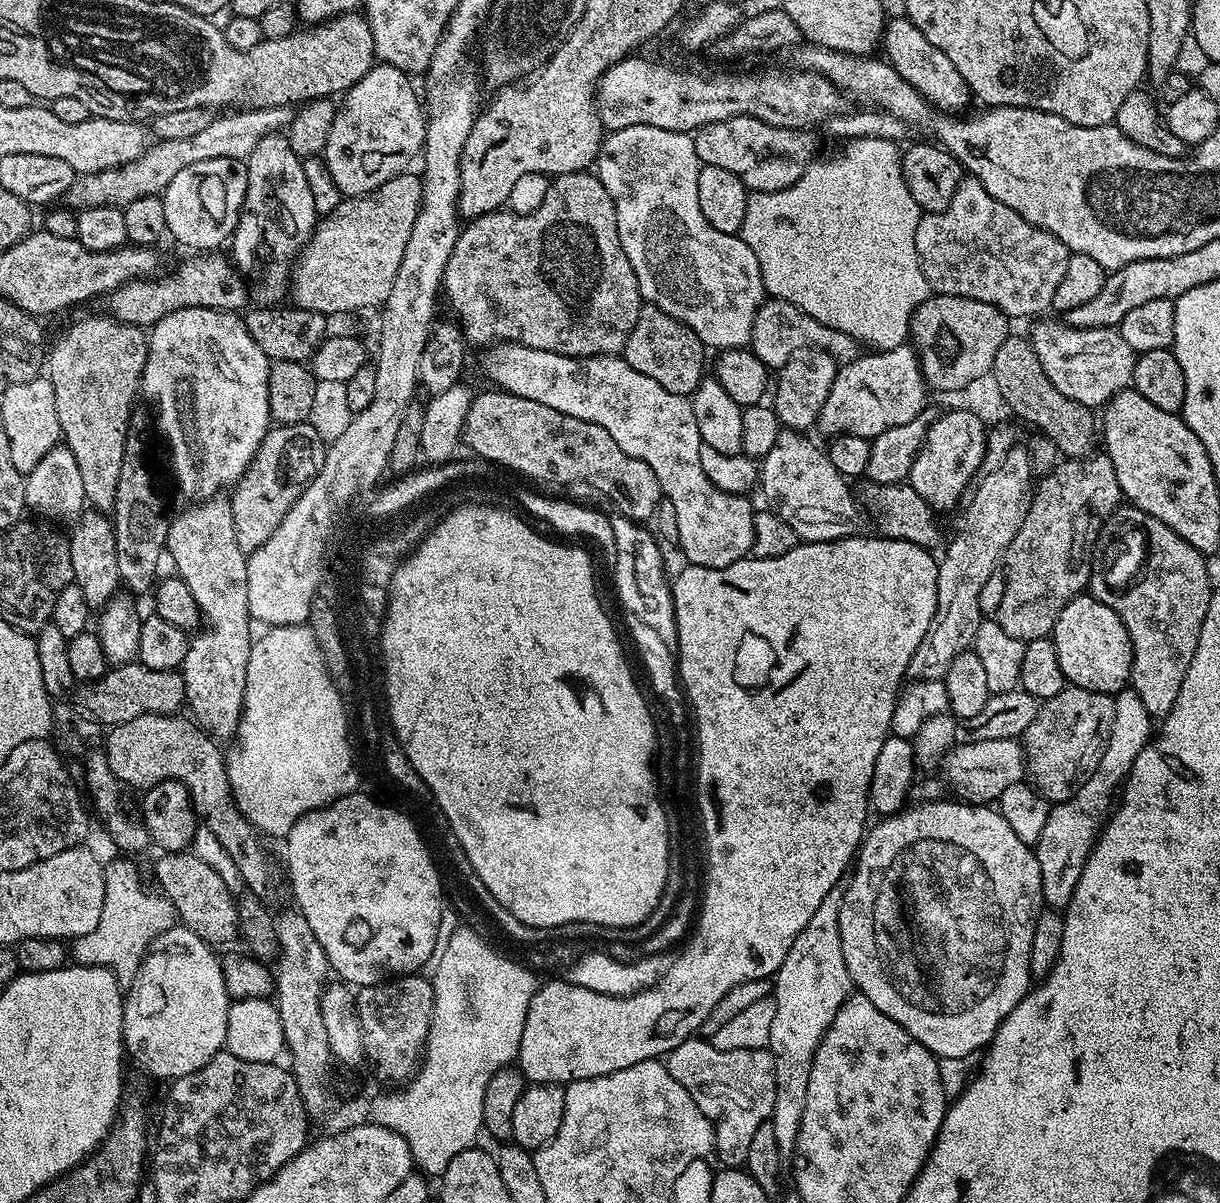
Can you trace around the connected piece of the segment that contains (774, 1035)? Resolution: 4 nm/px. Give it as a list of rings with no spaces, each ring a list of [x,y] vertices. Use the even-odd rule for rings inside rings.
[[[839,887],[832,888],[826,898],[822,898],[822,906],[814,910],[814,918],[806,922],[802,934],[794,938],[794,946],[786,954],[780,969],[774,977],[774,999],[776,1013],[774,1023],[770,1025],[770,1042],[767,1049],[772,1053],[776,1067],[776,1093],[774,1094],[774,1110],[770,1122],[774,1126],[774,1138],[778,1142],[781,1157],[788,1158],[796,1151],[798,1130],[802,1126],[802,1113],[806,1111],[806,1086],[810,1086],[810,1066],[830,1022],[834,1022],[834,1014],[844,1005],[848,997],[853,995],[854,985],[846,970],[846,962],[842,958],[842,938],[838,930],[838,914],[840,913]]]

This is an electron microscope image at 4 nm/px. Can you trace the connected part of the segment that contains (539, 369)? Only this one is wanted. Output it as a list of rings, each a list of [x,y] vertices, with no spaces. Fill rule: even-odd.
[[[507,342],[493,343],[485,352],[488,353],[484,356],[484,372],[496,383],[493,385],[497,389],[530,398],[530,402],[542,402],[542,406],[550,406],[550,410],[562,410],[562,414],[570,414],[570,418],[582,418],[602,426],[602,430],[606,430],[606,434],[610,434],[610,438],[614,438],[614,442],[618,442],[626,454],[646,462],[646,466],[654,470],[663,499],[674,506],[674,514],[678,518],[678,547],[684,551],[688,564],[725,568],[751,553],[756,512],[751,502],[744,500],[748,498],[722,491],[710,482],[702,470],[698,422],[694,422],[694,410],[689,397],[662,390],[654,378],[638,374],[638,370],[634,370],[634,366],[630,366],[619,355],[567,356]]]

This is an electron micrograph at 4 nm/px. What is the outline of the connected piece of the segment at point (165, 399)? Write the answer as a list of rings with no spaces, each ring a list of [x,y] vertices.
[[[188,308],[174,310],[173,313],[166,314],[160,321],[152,325],[147,333],[148,337],[148,357],[144,367],[144,376],[140,380],[140,392],[149,400],[156,404],[156,416],[154,412],[154,424],[160,427],[160,432],[164,435],[164,440],[168,443],[168,452],[172,455],[172,468],[176,471],[176,480],[180,483],[180,488],[189,496],[189,501],[204,502],[208,497],[223,493],[223,488],[231,489],[239,484],[244,476],[244,471],[252,464],[253,458],[260,443],[264,441],[264,435],[268,433],[272,411],[270,410],[270,398],[268,397],[268,370],[270,361],[266,354],[262,354],[262,346],[250,338],[248,327],[243,319],[235,311],[224,311],[212,308]]]

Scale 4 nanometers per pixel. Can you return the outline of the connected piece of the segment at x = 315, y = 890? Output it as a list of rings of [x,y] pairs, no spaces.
[[[363,791],[351,792],[349,796],[343,796],[328,804],[324,808],[319,808],[313,812],[307,812],[288,832],[286,843],[288,843],[288,880],[292,883],[292,896],[296,899],[295,907],[310,922],[310,930],[314,930],[314,938],[322,942],[322,950],[326,950],[329,969],[336,972],[341,981],[352,986],[363,986],[365,984],[379,984],[385,980],[393,979],[397,976],[406,976],[419,973],[420,967],[430,958],[434,950],[434,942],[438,938],[438,926],[440,925],[440,915],[445,910],[444,888],[440,885],[440,872],[437,861],[433,853],[429,852],[428,845],[425,844],[425,837],[422,832],[416,829],[416,824],[404,812],[399,812],[396,808],[391,808],[388,804],[379,804],[372,796],[363,796]]]

